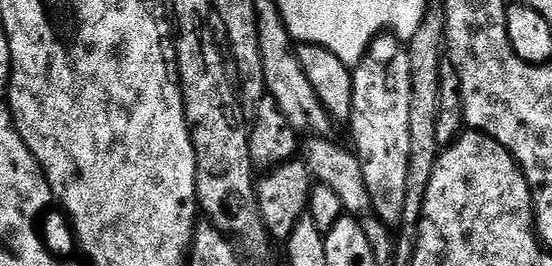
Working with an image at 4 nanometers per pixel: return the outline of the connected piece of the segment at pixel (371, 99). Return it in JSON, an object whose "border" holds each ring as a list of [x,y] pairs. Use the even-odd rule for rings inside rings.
{"border":[[[381,34],[368,53],[355,65],[352,140],[361,162],[362,175],[372,199],[371,209],[382,223],[395,226],[404,218],[406,182],[410,174],[410,104],[412,102],[412,59],[405,41]]]}

